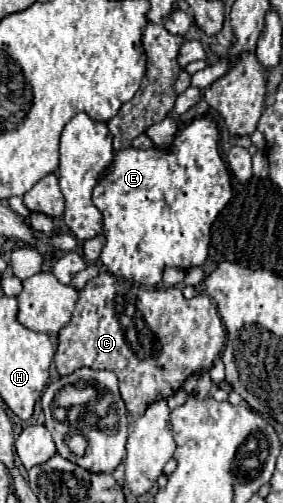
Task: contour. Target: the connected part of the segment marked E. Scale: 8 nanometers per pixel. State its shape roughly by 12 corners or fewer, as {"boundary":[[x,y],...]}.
{"boundary":[[209,118],[93,190],[113,276],[207,260],[231,176]]}

